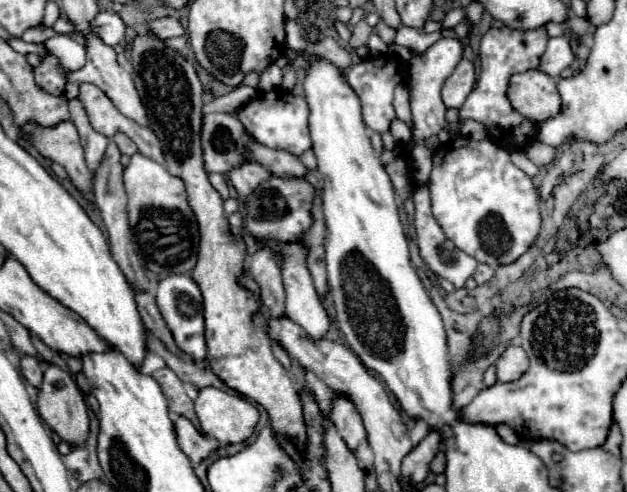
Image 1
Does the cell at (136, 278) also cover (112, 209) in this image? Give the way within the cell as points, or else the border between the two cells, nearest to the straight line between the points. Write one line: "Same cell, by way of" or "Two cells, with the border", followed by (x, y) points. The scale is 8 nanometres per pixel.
Same cell, by way of (132, 277)

